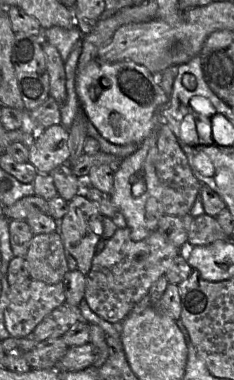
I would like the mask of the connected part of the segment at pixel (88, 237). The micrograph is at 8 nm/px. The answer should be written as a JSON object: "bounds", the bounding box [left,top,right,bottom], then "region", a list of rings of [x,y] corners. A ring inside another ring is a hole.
{"bounds":[58,194,102,275],"region":[[[78,194],[68,202],[68,212],[58,222],[58,232],[65,251],[77,263],[77,269],[87,275],[96,255],[96,246],[102,235],[95,233],[91,226],[93,220],[102,220],[96,205],[85,195]]]}

